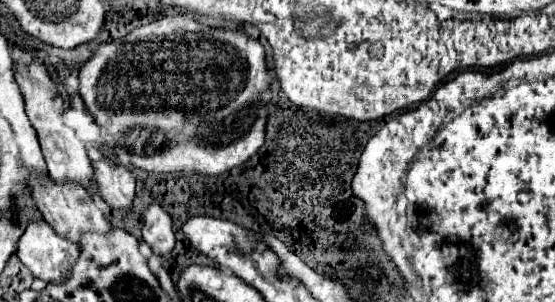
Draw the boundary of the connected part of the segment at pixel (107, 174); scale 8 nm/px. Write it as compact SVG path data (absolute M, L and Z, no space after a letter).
M105 160L93 162L93 178L97 178L97 194L111 206L131 210L131 202L135 196L135 176L125 166L111 166Z

